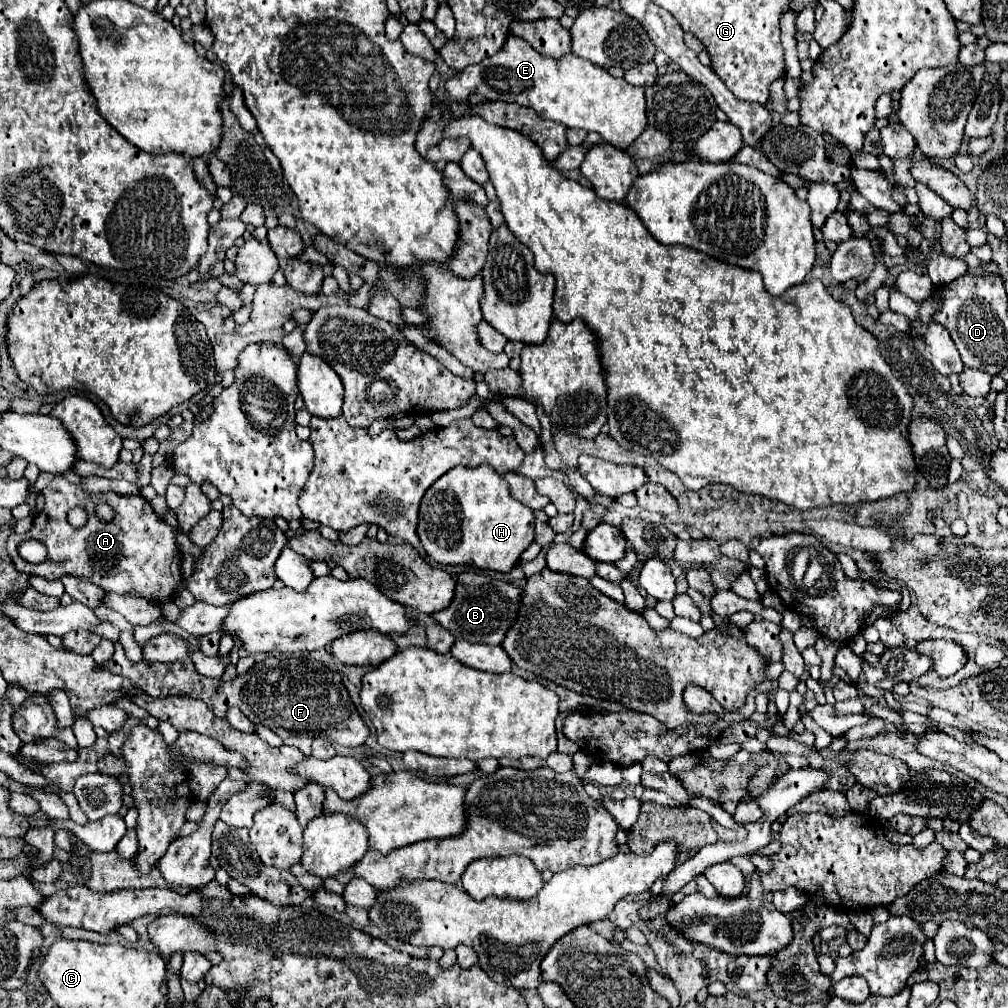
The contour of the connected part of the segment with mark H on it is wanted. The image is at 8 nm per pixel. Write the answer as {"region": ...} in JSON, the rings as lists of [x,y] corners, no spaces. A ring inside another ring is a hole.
{"region":[[[454,467],[448,471],[448,475],[440,477],[422,497],[420,503],[420,515],[418,515],[418,527],[416,533],[428,553],[436,563],[440,565],[470,565],[478,569],[492,569],[506,573],[510,571],[520,555],[530,547],[534,541],[534,527],[532,527],[534,513],[510,497],[508,483],[504,483],[502,475],[498,475],[492,467]]]}

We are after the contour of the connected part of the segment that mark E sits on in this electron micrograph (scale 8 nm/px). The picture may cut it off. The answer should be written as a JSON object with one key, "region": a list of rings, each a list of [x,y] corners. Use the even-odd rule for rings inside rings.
{"region":[[[514,33],[508,35],[496,55],[482,59],[478,65],[468,65],[444,83],[444,97],[450,103],[460,103],[474,93],[484,95],[488,101],[520,103],[534,109],[542,119],[562,123],[564,127],[598,131],[606,143],[618,149],[628,147],[646,127],[646,97],[642,87],[612,77],[606,69],[572,53],[562,59],[540,55]]]}

